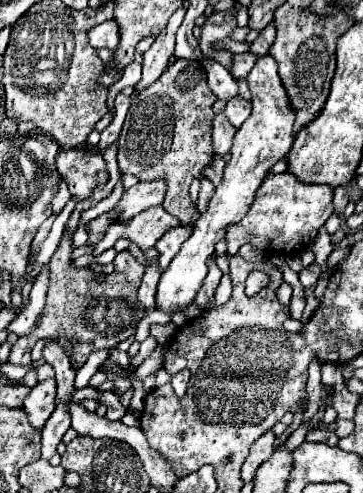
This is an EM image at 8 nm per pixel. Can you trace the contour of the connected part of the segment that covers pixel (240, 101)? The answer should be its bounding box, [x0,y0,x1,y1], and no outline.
[224,96,252,128]

